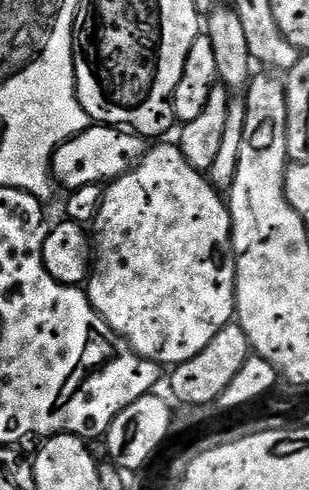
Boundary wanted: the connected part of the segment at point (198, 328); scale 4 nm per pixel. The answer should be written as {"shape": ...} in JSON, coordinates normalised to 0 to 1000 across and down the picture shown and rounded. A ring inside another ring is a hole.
{"shape":[[[505,290],[505,294],[469,308],[460,324],[437,335],[430,343],[421,345],[408,355],[395,355],[379,367],[359,369],[337,384],[337,402],[324,414],[324,427],[311,439],[304,451],[304,537],[298,543],[294,557],[278,573],[278,594],[285,600],[285,612],[304,624],[304,633],[333,649],[333,653],[350,659],[350,663],[366,669],[366,673],[392,686],[411,702],[440,716],[460,731],[476,735],[495,735],[502,743],[521,747],[566,747],[602,739],[615,731],[628,731],[628,722],[641,722],[654,714],[667,714],[667,704],[680,700],[680,690],[693,690],[693,682],[706,682],[706,673],[728,669],[735,661],[754,659],[761,641],[764,641],[764,529],[757,527],[757,510],[751,508],[751,447],[738,435],[738,420],[728,408],[728,402],[702,390],[696,378],[686,376],[676,361],[641,349],[628,339],[615,339],[615,331],[602,331],[602,322],[589,314],[579,292],[557,290],[557,294],[518,294],[531,290]]]}

